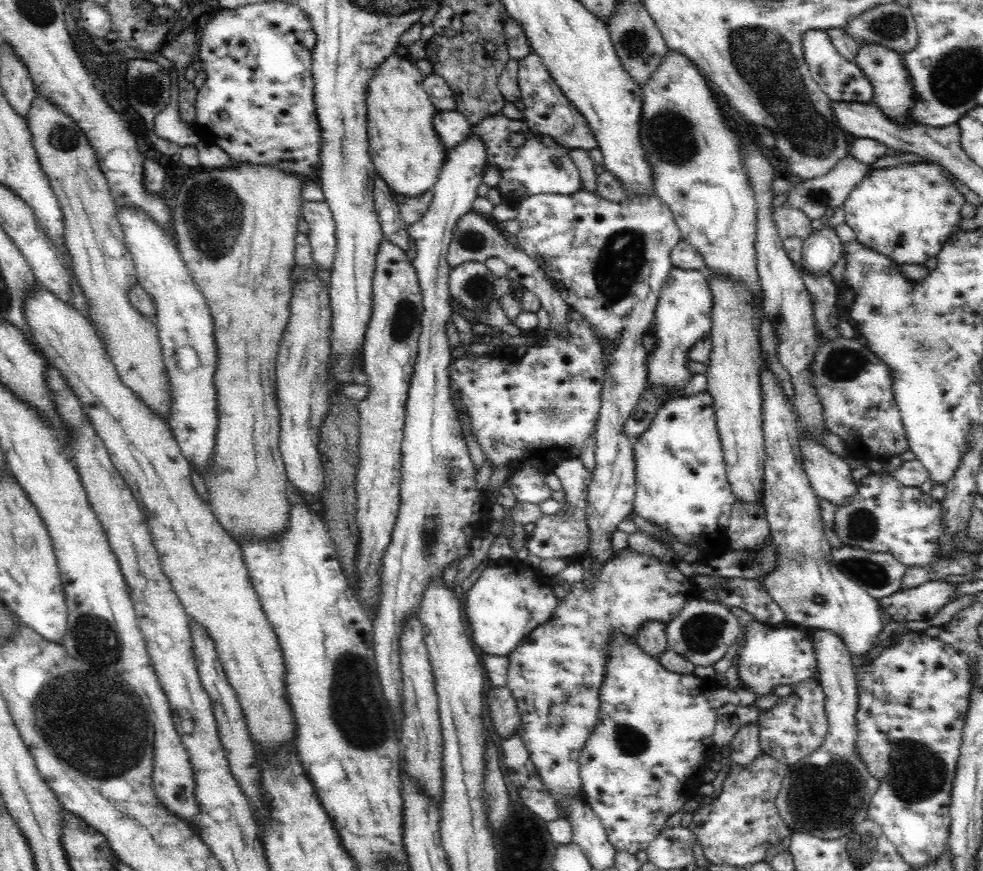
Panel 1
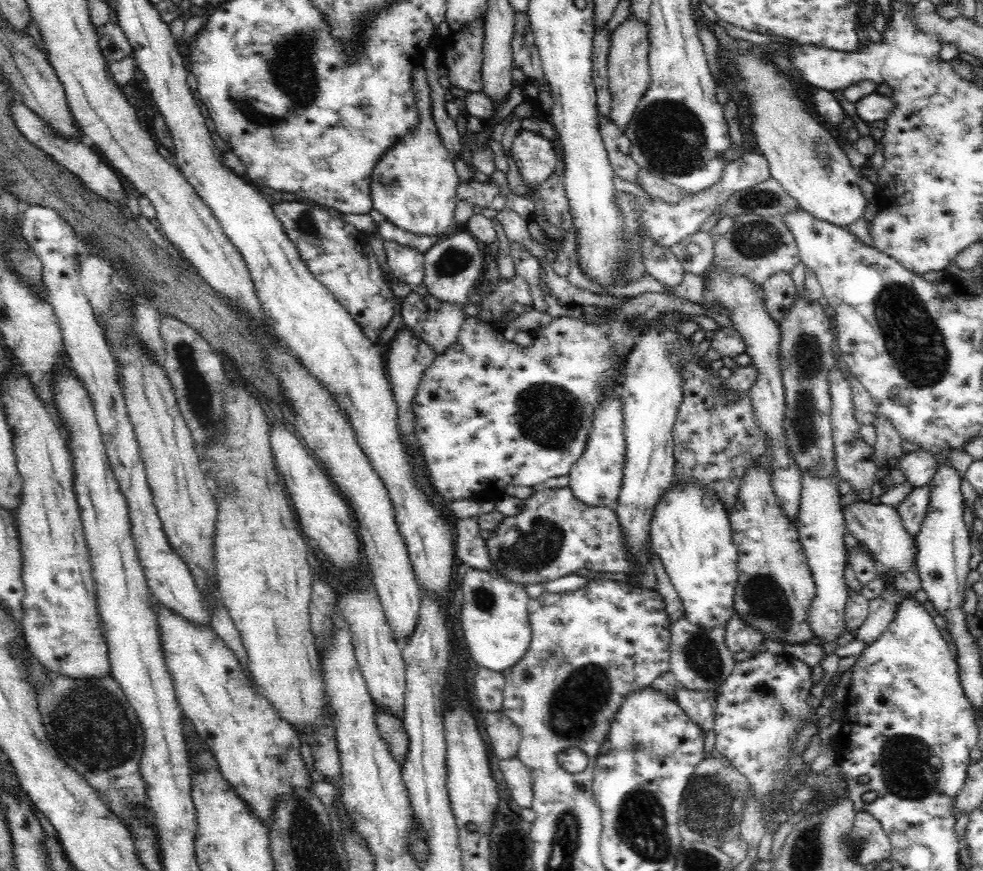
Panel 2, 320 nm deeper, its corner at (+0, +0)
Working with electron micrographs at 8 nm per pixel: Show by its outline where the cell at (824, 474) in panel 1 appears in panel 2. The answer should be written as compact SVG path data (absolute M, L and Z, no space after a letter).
M876 501L852 503L844 508L843 515L848 532L873 553L877 569L892 570L894 574L918 573L916 539L905 529L897 507Z

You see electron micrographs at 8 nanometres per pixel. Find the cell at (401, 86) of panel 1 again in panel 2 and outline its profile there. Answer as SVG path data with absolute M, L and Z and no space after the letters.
M422 64L417 66L413 72L412 86L419 110L420 124L416 126L416 130L412 130L412 134L406 135L400 142L387 149L372 168L368 182L370 200L374 210L382 214L384 220L408 233L432 237L438 241L450 237L462 229L462 226L454 220L456 202L459 200L457 197L458 176L454 169L454 160L442 145L442 140L432 118L429 86L428 81L426 81L426 71Z

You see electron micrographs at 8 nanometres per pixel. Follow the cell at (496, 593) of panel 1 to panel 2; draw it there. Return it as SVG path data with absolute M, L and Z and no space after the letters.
M468 567L462 581L464 601L460 610L464 640L478 666L502 673L514 666L531 643L531 622L524 585L496 578L487 570Z

